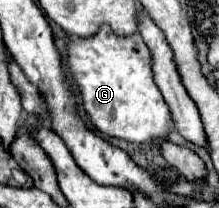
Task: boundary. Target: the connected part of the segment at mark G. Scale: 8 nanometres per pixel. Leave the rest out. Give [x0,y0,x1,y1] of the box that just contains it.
[66,24,172,142]

